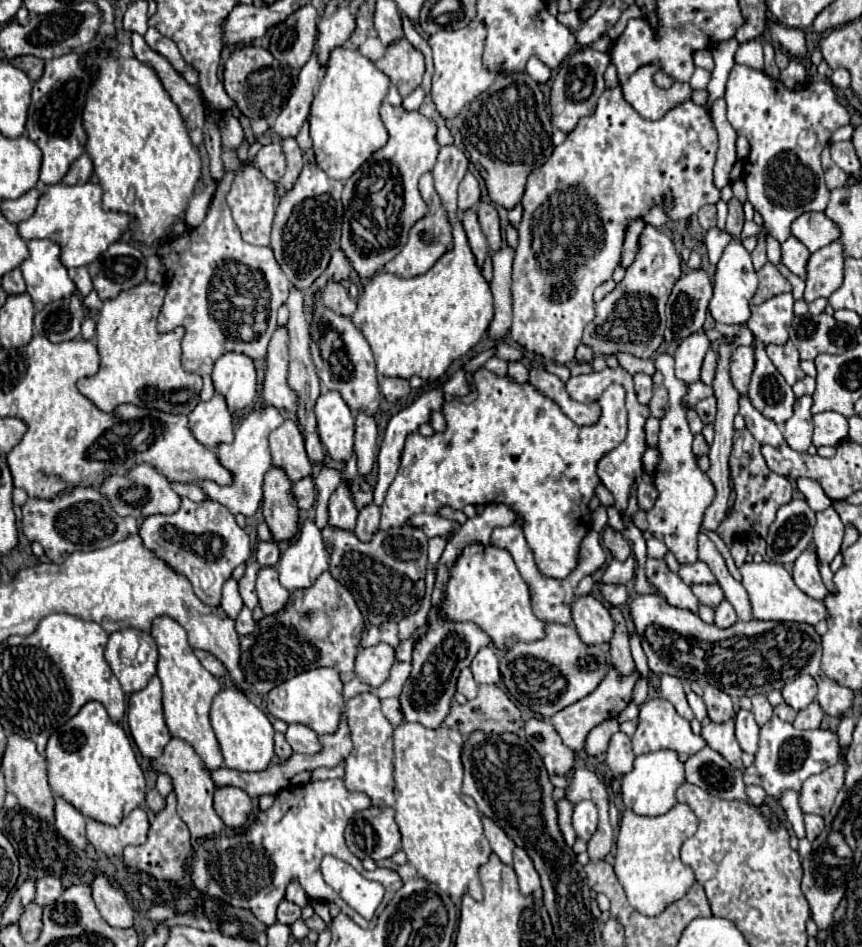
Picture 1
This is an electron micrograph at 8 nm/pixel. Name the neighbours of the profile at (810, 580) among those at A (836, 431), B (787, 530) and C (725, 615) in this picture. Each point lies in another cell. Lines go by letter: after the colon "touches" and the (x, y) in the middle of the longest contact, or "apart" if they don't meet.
A: apart
B: touches (799, 555)
C: apart

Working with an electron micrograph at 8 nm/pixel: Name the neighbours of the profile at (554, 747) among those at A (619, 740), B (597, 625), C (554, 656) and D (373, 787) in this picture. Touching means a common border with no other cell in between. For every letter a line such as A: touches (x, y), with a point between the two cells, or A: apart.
A: apart
B: apart
C: touches (540, 716)
D: apart

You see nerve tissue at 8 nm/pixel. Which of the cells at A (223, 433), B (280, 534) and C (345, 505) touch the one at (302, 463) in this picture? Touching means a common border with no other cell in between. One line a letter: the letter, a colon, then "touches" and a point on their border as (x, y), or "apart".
A: apart
B: touches (284, 472)
C: apart

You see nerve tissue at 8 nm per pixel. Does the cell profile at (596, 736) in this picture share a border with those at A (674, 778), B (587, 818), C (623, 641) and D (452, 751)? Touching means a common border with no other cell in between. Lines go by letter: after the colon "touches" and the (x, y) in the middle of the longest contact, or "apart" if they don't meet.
A: apart
B: apart
C: apart
D: apart

